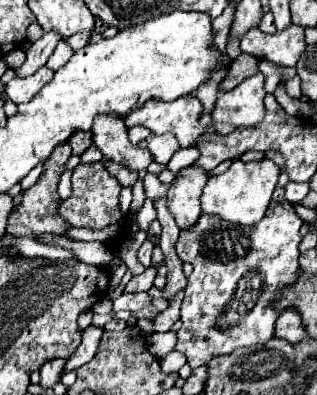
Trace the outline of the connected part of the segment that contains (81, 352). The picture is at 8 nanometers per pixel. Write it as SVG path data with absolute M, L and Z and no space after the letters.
M88 325L88 327L84 329L84 337L82 337L80 347L78 347L78 349L74 351L74 355L66 361L66 371L82 367L84 363L88 363L88 361L96 355L96 351L98 351L98 347L100 347L102 333L104 333L104 329L102 329L102 327L96 327L96 325Z

